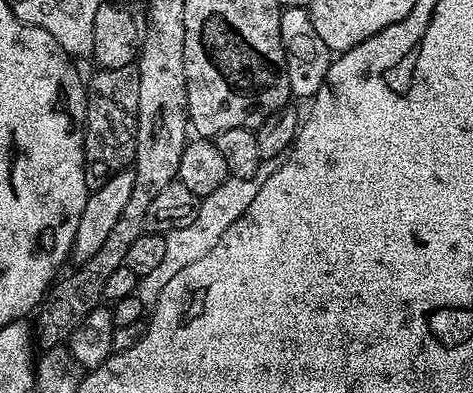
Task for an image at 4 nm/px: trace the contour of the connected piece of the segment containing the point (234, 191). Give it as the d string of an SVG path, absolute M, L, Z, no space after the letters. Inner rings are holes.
M278 159L265 160L260 163L253 179L229 178L225 182L221 182L221 186L217 186L217 190L213 190L213 194L200 199L197 218L193 218L193 222L189 222L189 226L181 226L181 230L166 233L165 254L161 257L160 264L151 273L139 278L137 295L145 306L154 306L157 298L161 298L161 290L165 290L165 285L180 270L185 270L185 266L197 262L197 258L201 258L201 254L209 254L209 250L213 250L213 246L217 246L221 234L225 234L225 230L229 230L229 226L233 226L233 222L237 222L237 218L241 218L241 214L245 214L245 210L249 210L249 202L253 202L253 198L257 198L257 190L261 190L265 178L269 178L269 174L276 172L279 165Z

